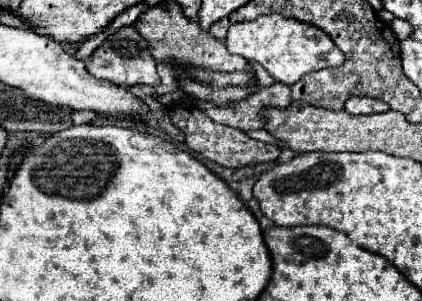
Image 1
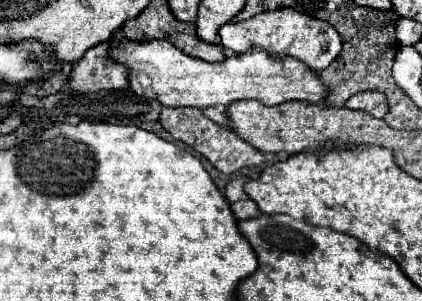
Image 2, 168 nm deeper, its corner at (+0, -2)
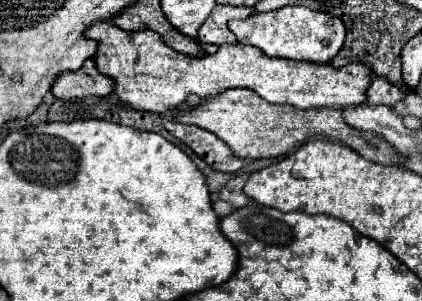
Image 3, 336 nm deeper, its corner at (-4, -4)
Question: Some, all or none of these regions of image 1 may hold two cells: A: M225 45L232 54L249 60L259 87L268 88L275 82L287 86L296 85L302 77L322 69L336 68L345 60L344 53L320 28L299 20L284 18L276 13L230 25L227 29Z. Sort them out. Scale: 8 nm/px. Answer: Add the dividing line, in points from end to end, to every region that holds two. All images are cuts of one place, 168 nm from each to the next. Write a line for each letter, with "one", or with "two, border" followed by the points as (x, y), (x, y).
A: two, border (249, 60), (257, 61), (275, 81)

